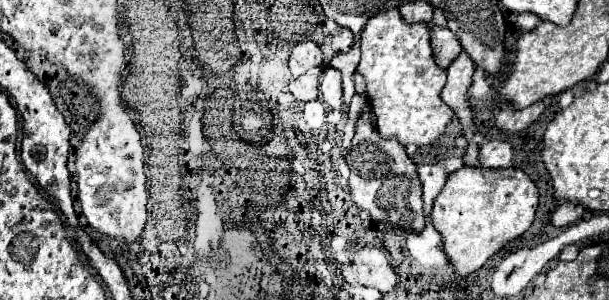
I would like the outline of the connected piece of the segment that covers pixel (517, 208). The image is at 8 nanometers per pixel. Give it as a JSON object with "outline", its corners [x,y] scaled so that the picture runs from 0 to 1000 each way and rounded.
{"outline":[[[760,553],[737,580],[727,633],[714,660],[708,747],[727,787],[727,840],[747,920],[764,927],[783,907],[813,840],[852,793],[875,747],[882,680],[882,620],[852,560],[806,567]]]}

